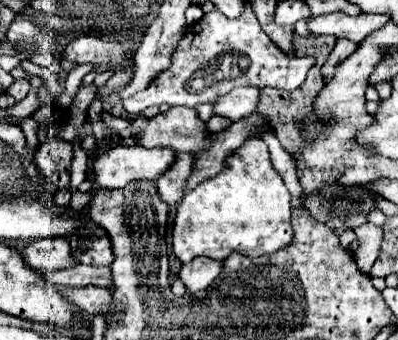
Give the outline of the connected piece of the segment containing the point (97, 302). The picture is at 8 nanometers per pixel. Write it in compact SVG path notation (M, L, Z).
M55 285L55 289L67 297L77 309L83 309L89 315L109 315L111 307L111 291L97 287L97 285L83 285L83 287L63 287Z

